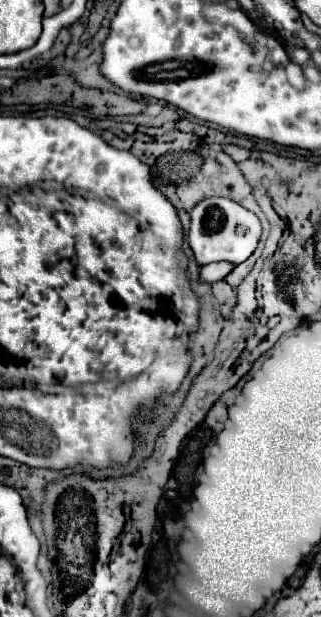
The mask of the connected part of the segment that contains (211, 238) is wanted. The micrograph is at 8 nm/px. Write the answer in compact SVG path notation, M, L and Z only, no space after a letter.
M205 198L191 210L191 250L195 254L195 260L199 264L211 264L211 262L233 262L241 264L245 262L253 250L257 248L257 242L261 238L261 222L259 218L243 208L241 204L229 200L229 198Z

